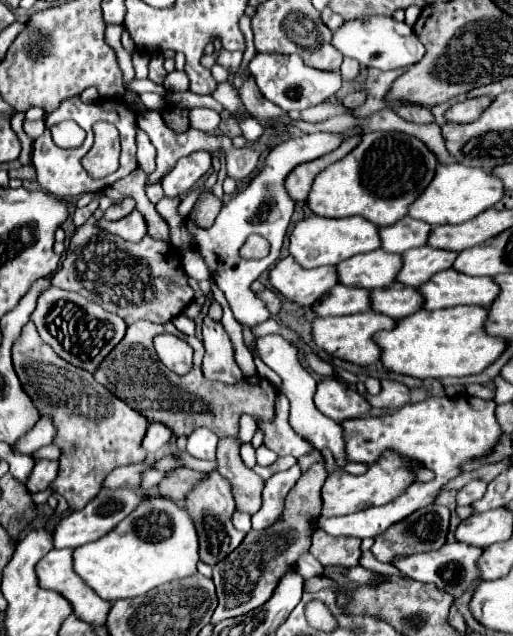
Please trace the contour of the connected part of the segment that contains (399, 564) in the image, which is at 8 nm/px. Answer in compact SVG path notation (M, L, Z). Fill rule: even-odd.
M446 543L444 547L436 549L436 551L428 551L428 553L416 553L416 555L408 555L408 557L396 557L392 561L392 565L396 569L400 569L404 575L408 575L410 579L416 581L428 581L434 583L436 587L444 587L444 591L448 591L452 597L460 597L466 587L478 579L478 569L476 569L476 559L480 557L482 549L478 547L468 547L464 543Z

